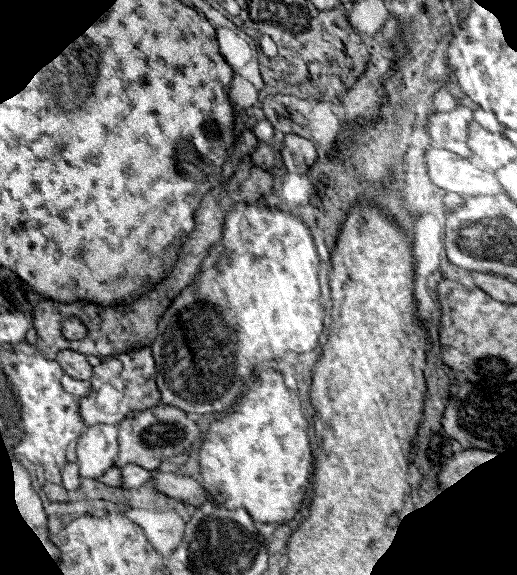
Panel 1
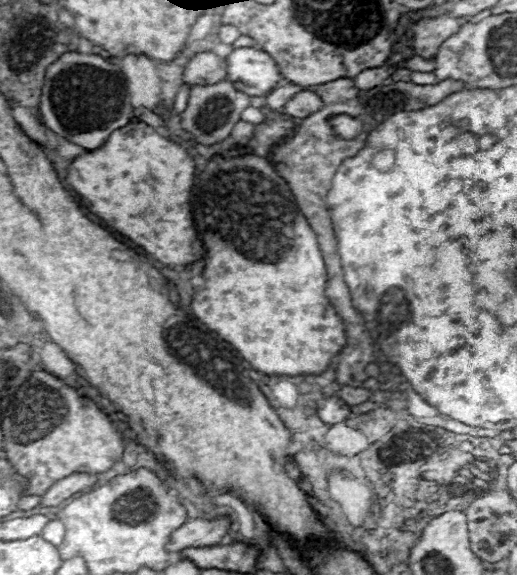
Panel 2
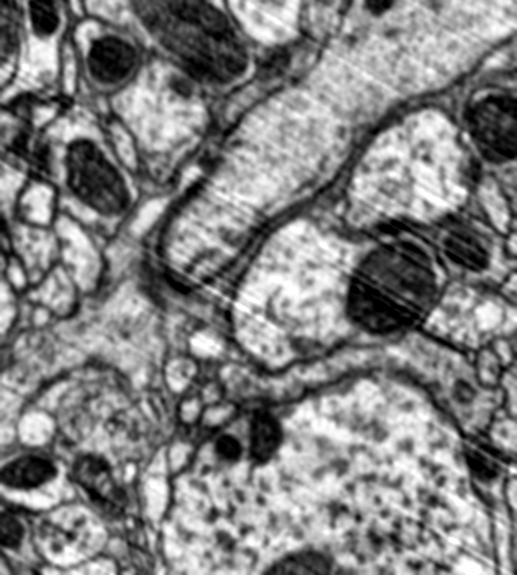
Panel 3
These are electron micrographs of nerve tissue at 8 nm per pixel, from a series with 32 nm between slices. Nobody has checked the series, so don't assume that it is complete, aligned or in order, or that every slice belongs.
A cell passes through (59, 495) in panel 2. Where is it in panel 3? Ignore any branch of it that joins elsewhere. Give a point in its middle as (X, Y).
(123, 145)

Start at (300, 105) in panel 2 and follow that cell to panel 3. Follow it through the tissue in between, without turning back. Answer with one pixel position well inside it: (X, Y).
(487, 366)

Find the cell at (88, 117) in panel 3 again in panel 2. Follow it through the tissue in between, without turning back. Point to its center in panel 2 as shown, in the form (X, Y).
(126, 524)

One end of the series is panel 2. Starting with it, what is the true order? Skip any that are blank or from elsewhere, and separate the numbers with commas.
2, 1, 3

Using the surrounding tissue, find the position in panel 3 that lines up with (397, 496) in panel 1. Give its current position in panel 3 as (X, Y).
(335, 51)

